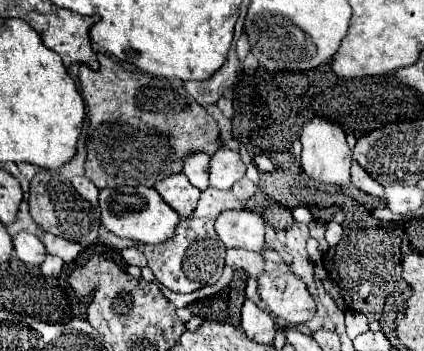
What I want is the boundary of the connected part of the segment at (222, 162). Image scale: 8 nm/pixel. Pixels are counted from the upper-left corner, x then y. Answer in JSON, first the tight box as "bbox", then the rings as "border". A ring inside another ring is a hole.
{"bbox":[209,148,245,190],"border":[[[219,148],[211,156],[209,164],[209,184],[219,190],[229,190],[239,178],[245,174],[245,162],[241,160],[239,152]]]}

